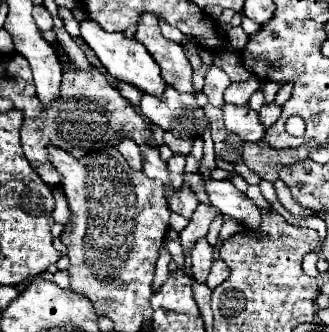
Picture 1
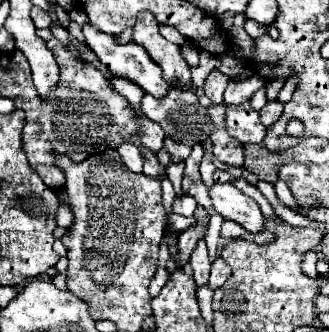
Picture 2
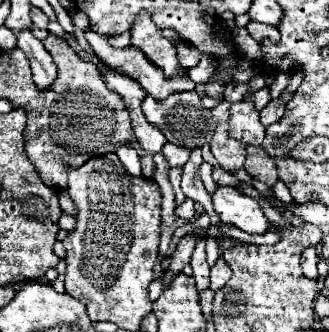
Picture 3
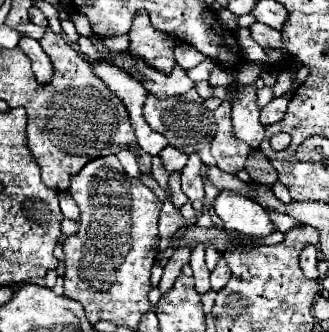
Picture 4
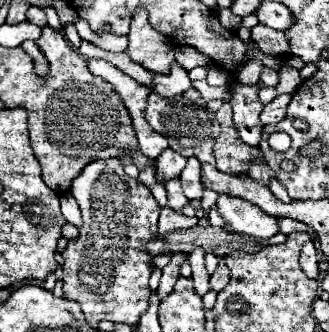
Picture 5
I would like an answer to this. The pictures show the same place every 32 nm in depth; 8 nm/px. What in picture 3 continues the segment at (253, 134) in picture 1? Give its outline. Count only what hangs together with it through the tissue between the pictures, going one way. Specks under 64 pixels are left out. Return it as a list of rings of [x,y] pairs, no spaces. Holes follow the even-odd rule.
[[[246,94],[240,102],[230,106],[230,136],[236,140],[260,146],[264,140],[266,128],[258,118],[258,110],[254,108],[254,94]]]

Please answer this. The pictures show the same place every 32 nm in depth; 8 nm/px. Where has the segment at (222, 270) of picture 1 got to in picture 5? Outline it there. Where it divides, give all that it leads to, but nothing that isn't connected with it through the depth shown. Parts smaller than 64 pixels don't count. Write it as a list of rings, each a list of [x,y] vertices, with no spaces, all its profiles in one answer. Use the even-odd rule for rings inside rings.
[[[220,260],[220,264],[218,264],[216,272],[214,272],[214,274],[212,274],[212,278],[210,278],[210,286],[212,286],[212,290],[220,292],[220,290],[224,290],[224,286],[228,284],[228,280],[230,280],[230,270],[228,270],[226,262],[224,262],[224,260]]]

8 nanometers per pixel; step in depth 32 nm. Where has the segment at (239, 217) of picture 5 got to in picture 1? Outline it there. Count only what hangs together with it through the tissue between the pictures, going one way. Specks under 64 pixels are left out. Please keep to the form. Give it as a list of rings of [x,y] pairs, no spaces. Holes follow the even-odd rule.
[[[204,180],[204,188],[210,196],[212,206],[218,208],[220,214],[230,216],[248,230],[260,228],[262,214],[258,206],[246,194],[236,190],[236,186],[230,180]]]

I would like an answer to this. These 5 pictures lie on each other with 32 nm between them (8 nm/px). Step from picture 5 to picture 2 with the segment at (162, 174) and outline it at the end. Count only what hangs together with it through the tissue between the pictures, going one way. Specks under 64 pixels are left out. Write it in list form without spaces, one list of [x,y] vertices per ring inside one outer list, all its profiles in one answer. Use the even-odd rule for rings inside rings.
[[[166,138],[164,142],[164,150],[170,154],[170,162],[184,162],[190,156],[190,148],[186,148],[184,144],[172,142],[170,138]]]

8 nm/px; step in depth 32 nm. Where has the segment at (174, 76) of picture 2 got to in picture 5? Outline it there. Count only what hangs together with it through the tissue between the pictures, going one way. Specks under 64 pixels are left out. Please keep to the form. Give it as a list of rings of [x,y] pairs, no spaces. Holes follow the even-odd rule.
[[[138,8],[132,14],[126,52],[136,64],[156,74],[168,74],[170,64],[174,62],[174,44],[150,26],[144,8]]]

